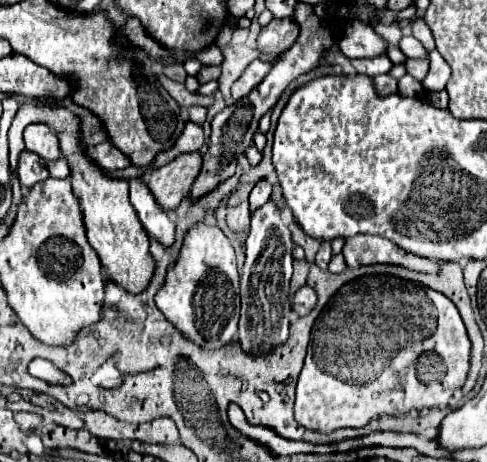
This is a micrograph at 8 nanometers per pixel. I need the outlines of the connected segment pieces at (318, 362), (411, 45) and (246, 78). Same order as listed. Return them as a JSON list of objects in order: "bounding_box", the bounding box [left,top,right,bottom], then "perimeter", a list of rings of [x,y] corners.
[{"bounding_box":[294,276,470,432],"perimeter":[[[364,276],[344,284],[312,326],[312,340],[298,378],[294,408],[298,424],[306,428],[332,432],[342,426],[364,426],[378,416],[406,414],[412,408],[446,408],[454,390],[466,380],[470,340],[452,300],[432,288],[396,276],[382,276],[382,288],[388,290],[382,294],[382,302],[372,302],[372,292],[366,288],[368,282]]]},{"bounding_box":[398,36,428,58],"perimeter":[[[402,36],[398,48],[404,52],[406,58],[428,58],[426,48],[414,36]]]},{"bounding_box":[232,58,272,100],"perimeter":[[[260,58],[254,60],[254,62],[246,68],[246,72],[240,76],[240,80],[234,82],[232,100],[240,100],[242,96],[250,94],[250,90],[256,88],[256,86],[262,82],[262,78],[270,72],[270,68],[272,68],[270,62],[264,62],[264,60],[260,60]]]}]

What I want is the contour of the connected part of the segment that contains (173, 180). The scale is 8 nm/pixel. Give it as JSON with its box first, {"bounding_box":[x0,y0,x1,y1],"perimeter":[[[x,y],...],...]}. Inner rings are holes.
{"bounding_box":[148,152,202,210],"perimeter":[[[188,152],[176,156],[172,162],[152,172],[148,184],[150,190],[154,192],[154,198],[162,204],[162,208],[166,210],[176,208],[176,204],[190,192],[200,172],[200,166],[202,166],[202,152]]]}

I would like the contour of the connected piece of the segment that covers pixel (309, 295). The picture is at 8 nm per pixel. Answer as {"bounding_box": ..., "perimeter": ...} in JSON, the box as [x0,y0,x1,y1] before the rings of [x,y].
{"bounding_box":[292,286,316,316],"perimeter":[[[308,286],[296,290],[292,296],[292,312],[296,316],[306,316],[314,308],[314,304],[316,304],[316,292]]]}

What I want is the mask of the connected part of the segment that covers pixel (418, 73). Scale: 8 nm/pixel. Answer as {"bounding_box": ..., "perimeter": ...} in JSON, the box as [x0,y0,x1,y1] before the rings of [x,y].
{"bounding_box":[406,60,428,82],"perimeter":[[[406,60],[406,72],[410,76],[414,76],[418,82],[422,82],[422,78],[428,72],[428,60]]]}

